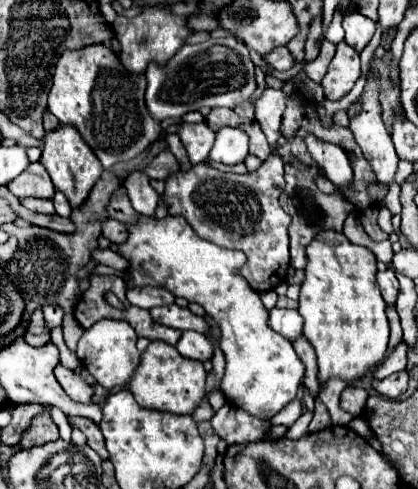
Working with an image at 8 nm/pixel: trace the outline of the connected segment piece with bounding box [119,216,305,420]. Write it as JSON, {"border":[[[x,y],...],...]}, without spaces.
{"border":[[[141,216],[137,224],[129,226],[129,238],[127,238],[127,242],[119,244],[119,250],[129,260],[129,278],[125,280],[127,286],[167,288],[173,296],[181,296],[189,302],[201,304],[205,308],[207,316],[211,316],[219,324],[221,350],[227,360],[225,374],[221,380],[221,392],[225,394],[227,402],[231,402],[237,408],[243,408],[251,416],[269,420],[297,396],[297,390],[299,390],[301,378],[303,378],[303,370],[305,370],[303,362],[295,354],[293,344],[269,328],[267,308],[259,300],[259,294],[253,292],[251,286],[245,282],[245,278],[239,274],[241,266],[247,260],[243,252],[227,250],[227,248],[221,248],[213,242],[199,238],[183,216],[167,216],[163,220]]]}

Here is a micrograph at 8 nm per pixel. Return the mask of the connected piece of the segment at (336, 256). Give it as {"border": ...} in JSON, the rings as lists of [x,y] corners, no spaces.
{"border":[[[335,230],[319,232],[305,248],[305,282],[299,292],[299,314],[305,320],[303,334],[315,348],[321,384],[337,376],[353,382],[373,370],[387,354],[389,322],[377,284],[377,258],[369,248],[351,244]]]}

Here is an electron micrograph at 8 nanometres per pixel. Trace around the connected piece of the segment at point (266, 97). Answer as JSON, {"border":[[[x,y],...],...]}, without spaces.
{"border":[[[265,88],[261,98],[253,102],[255,106],[255,120],[259,122],[263,134],[267,136],[267,142],[277,148],[277,140],[281,138],[281,116],[285,110],[285,104],[289,98],[285,98],[287,94],[283,90],[273,90],[273,88]]]}

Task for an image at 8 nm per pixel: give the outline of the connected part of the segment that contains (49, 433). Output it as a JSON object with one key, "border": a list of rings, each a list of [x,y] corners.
{"border":[[[45,406],[45,412],[33,420],[33,426],[27,432],[23,432],[21,446],[23,448],[33,448],[33,446],[41,446],[45,442],[57,440],[57,438],[59,438],[59,430],[49,416],[49,408]]]}

